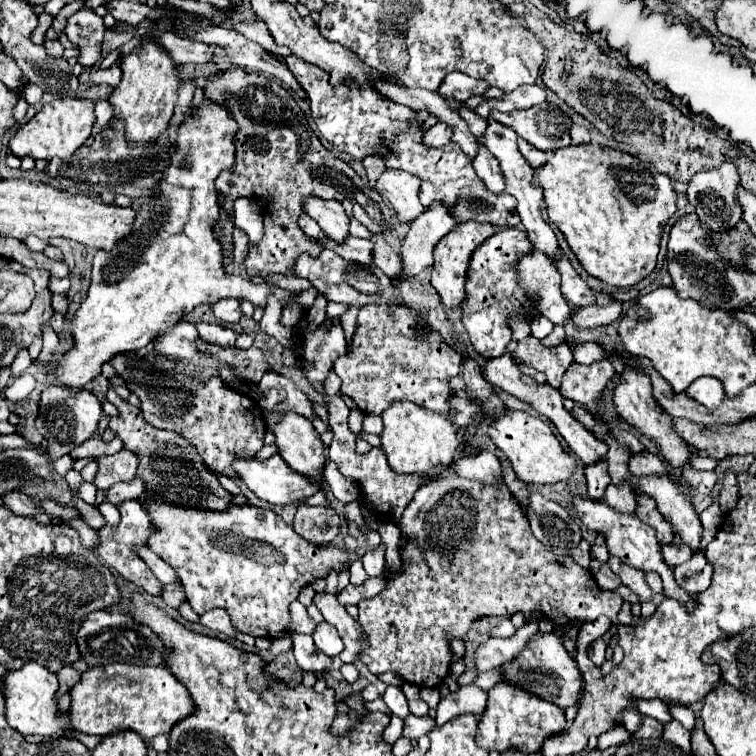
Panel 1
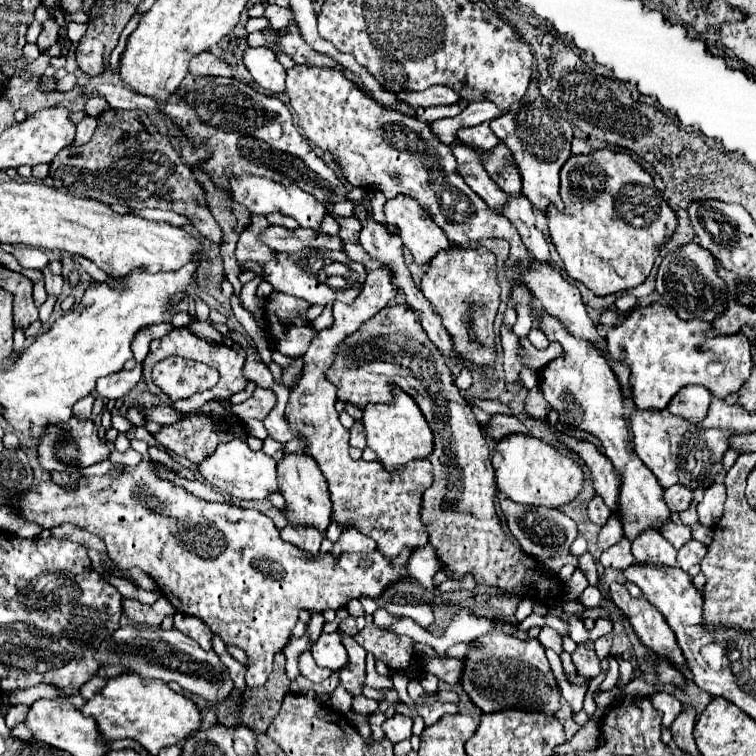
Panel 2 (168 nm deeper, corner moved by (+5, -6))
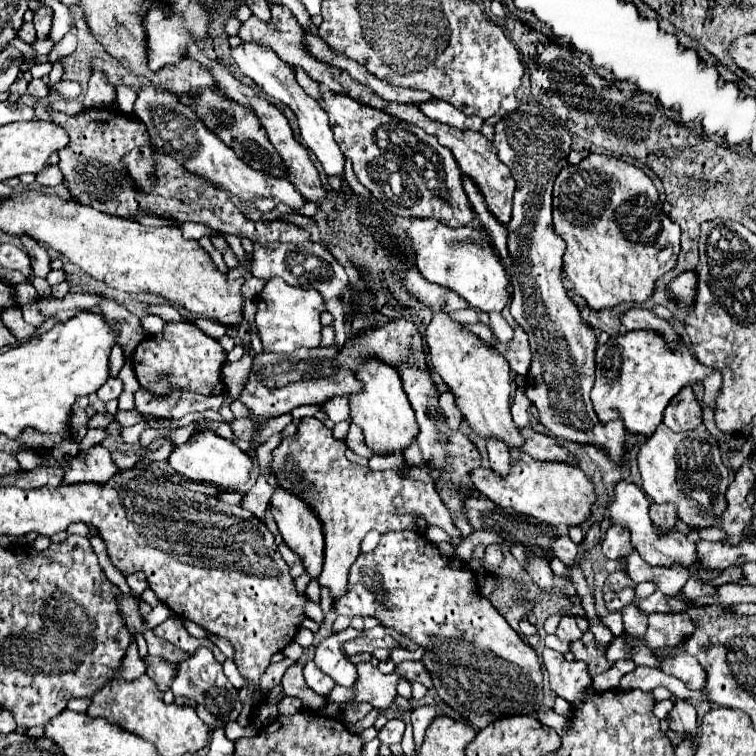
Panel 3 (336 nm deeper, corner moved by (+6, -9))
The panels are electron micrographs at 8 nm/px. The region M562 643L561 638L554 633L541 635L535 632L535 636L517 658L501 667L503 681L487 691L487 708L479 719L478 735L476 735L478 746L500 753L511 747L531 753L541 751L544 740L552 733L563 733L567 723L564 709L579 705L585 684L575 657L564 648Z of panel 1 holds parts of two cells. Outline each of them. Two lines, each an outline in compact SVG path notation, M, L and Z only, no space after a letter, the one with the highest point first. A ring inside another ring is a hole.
M535 632L535 636L517 658L501 667L503 681L525 688L527 692L563 709L579 705L585 686L584 679L575 657L564 648L562 643L561 638L554 633L541 635Z
M501 681L487 692L487 708L479 719L476 735L476 744L485 750L501 753L513 747L525 753L541 751L546 737L552 733L563 733L566 729L564 709L540 699L525 688Z

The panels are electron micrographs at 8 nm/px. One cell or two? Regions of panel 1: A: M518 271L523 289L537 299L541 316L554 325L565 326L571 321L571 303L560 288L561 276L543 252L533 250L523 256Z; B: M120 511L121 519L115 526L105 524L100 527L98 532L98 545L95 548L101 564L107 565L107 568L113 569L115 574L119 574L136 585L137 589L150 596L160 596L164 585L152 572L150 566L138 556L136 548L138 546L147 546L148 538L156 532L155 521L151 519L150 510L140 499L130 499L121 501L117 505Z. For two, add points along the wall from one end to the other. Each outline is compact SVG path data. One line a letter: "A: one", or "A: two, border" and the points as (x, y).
A: one
B: one

